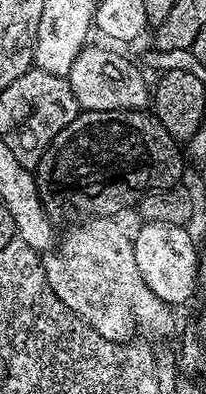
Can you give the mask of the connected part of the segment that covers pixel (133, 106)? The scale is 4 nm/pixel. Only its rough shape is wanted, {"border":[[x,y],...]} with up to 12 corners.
{"border":[[87,44],[68,81],[82,110],[141,110],[146,78]]}

